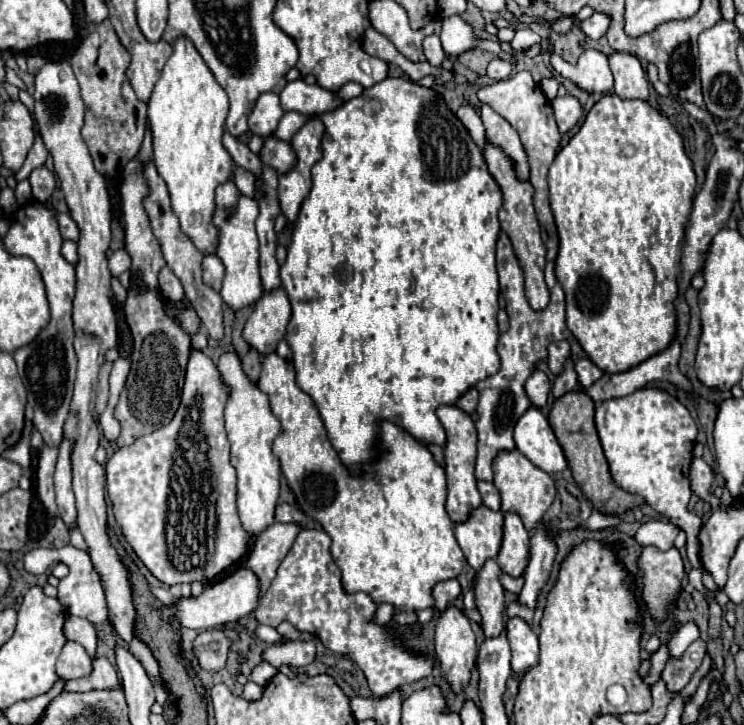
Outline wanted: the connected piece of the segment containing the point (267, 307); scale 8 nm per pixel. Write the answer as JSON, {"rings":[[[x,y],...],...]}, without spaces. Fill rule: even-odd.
{"rings":[[[282,288],[264,292],[244,326],[242,338],[258,350],[262,358],[272,354],[286,334],[290,312],[290,302]]]}

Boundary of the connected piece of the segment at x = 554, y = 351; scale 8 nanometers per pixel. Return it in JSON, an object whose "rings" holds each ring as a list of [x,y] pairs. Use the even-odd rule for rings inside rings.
{"rings":[[[566,340],[562,342],[552,342],[548,346],[548,366],[552,370],[552,374],[562,374],[562,368],[564,368],[564,362],[568,360],[570,356],[570,346]]]}

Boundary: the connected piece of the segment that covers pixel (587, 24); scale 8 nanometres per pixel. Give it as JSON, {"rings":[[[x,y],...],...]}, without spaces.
{"rings":[[[594,12],[588,20],[582,20],[582,22],[580,22],[580,28],[582,28],[582,32],[584,32],[588,38],[598,40],[600,36],[606,34],[608,22],[610,22],[608,16],[604,16],[604,14],[600,14],[600,12]]]}

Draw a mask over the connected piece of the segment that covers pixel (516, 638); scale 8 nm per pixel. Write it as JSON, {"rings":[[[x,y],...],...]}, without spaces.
{"rings":[[[510,618],[506,630],[512,648],[512,672],[522,676],[538,664],[538,636],[522,618]]]}

